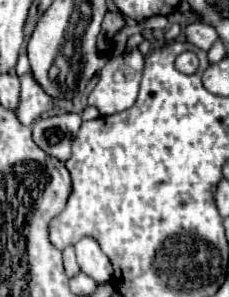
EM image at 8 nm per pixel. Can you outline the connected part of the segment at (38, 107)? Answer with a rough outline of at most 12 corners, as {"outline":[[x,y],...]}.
{"outline":[[22,77],[18,119],[32,125],[56,101],[34,81]]}

